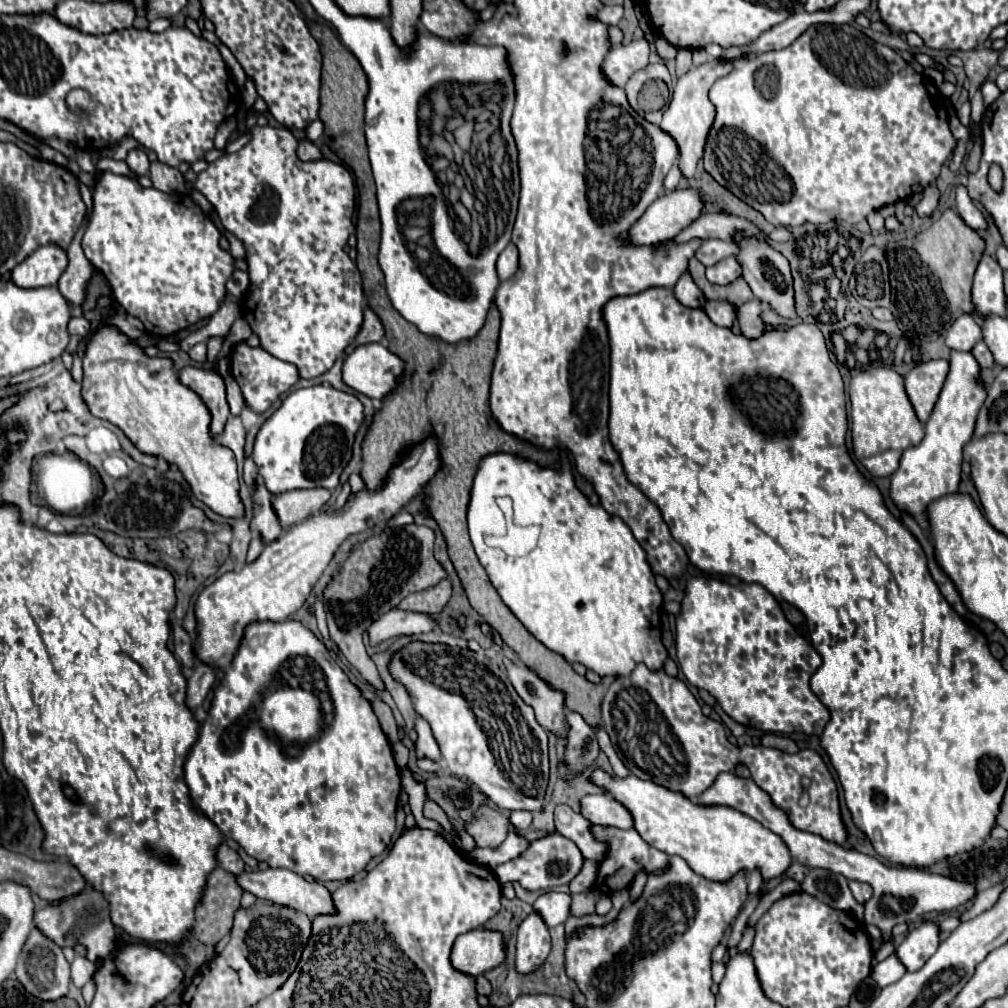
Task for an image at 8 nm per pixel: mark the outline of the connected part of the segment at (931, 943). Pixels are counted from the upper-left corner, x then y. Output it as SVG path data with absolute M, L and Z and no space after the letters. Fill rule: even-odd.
M923 922L911 930L895 950L897 958L907 966L909 972L919 970L939 946L939 924Z

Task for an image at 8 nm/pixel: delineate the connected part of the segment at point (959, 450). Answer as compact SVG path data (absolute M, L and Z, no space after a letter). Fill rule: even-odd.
M951 350L949 358L951 370L939 394L939 400L931 412L931 418L925 424L925 438L921 444L907 448L901 456L901 466L891 476L891 496L897 508L909 512L923 530L929 530L927 524L927 504L945 494L959 490L961 480L963 447L973 436L975 418L985 402L985 386L981 380L981 366L971 352Z

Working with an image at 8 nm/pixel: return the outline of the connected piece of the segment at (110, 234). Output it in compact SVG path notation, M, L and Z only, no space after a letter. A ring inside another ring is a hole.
M103 172L93 188L93 214L81 244L89 262L109 280L115 300L127 314L139 318L149 334L169 336L219 310L225 282L233 274L233 256L219 248L219 238L217 226L187 194L181 200L157 188L143 188L127 176Z

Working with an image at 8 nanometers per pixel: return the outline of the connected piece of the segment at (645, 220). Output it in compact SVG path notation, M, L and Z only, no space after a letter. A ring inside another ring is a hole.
M673 190L657 198L645 214L629 228L629 246L651 246L673 238L701 212L703 202L695 190Z

